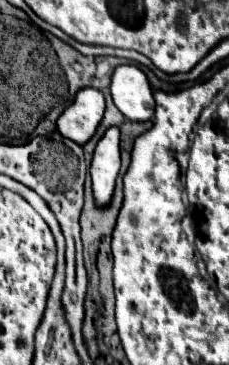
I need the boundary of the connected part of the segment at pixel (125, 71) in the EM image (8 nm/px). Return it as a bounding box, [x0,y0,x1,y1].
[111,65,155,121]

